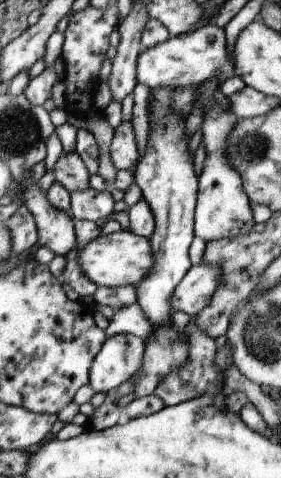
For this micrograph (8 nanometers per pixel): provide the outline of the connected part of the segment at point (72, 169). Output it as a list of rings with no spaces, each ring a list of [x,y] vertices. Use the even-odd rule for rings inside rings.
[[[76,150],[67,153],[63,151],[54,165],[52,173],[55,182],[60,182],[69,192],[82,191],[90,187],[88,182],[90,182],[91,174]]]

